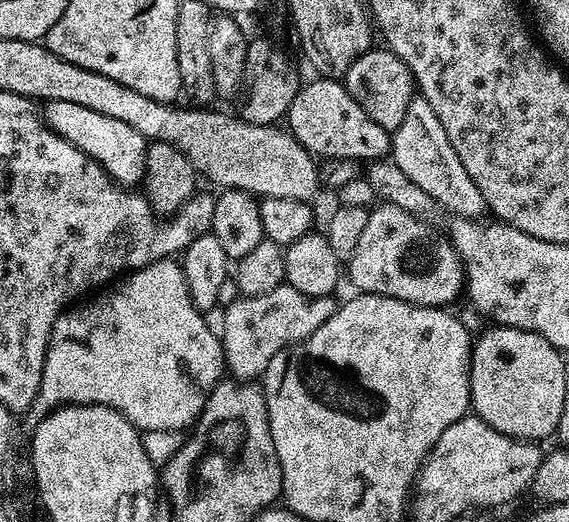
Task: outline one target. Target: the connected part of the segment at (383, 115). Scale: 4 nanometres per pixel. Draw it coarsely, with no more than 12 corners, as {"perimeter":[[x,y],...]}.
{"perimeter":[[370,48],[347,68],[347,92],[392,132],[415,97],[407,64]]}

